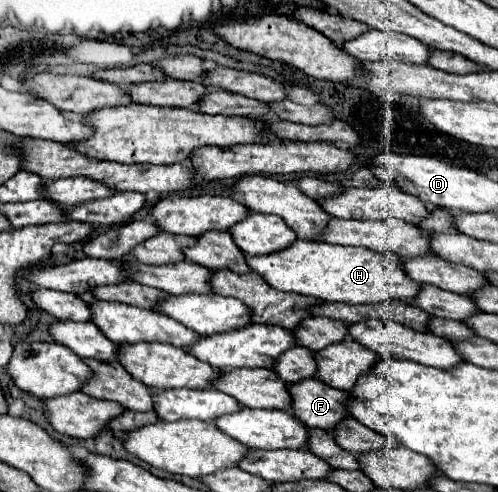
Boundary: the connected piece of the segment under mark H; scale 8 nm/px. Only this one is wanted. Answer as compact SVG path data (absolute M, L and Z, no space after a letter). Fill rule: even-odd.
M298 238L284 252L276 252L270 256L248 256L248 264L254 272L264 276L264 280L274 288L314 296L324 302L372 304L396 298L410 300L416 298L420 292L420 284L404 272L400 256L374 252L370 248L336 246L328 242Z

